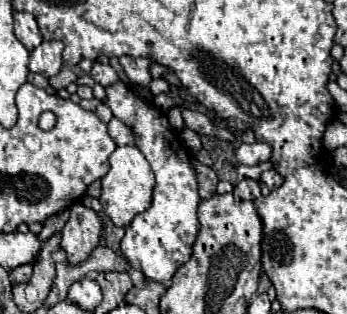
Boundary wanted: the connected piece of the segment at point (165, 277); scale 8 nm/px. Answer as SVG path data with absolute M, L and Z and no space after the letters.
M116 82L108 86L106 98L108 98L108 106L112 114L132 128L134 138L138 138L138 148L150 162L152 172L156 176L152 206L146 212L138 214L132 220L132 224L126 228L126 234L120 242L120 250L126 256L128 264L140 270L146 278L168 284L174 272L184 262L190 260L192 244L200 228L198 216L196 216L196 208L200 202L196 174L190 164L190 158L186 158L182 144L172 132L168 118L162 110L134 96L134 92L124 82Z

